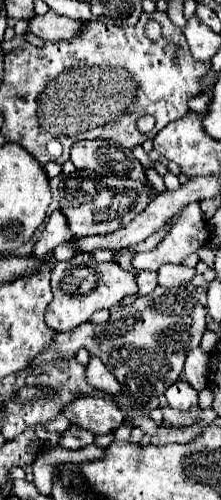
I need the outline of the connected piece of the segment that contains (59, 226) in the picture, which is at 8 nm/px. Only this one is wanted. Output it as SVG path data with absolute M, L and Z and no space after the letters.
M53 211L45 229L41 231L35 247L33 247L33 257L37 259L43 259L47 253L51 253L57 245L69 241L71 235L69 235L69 227L65 223L65 217L61 215L61 211Z

